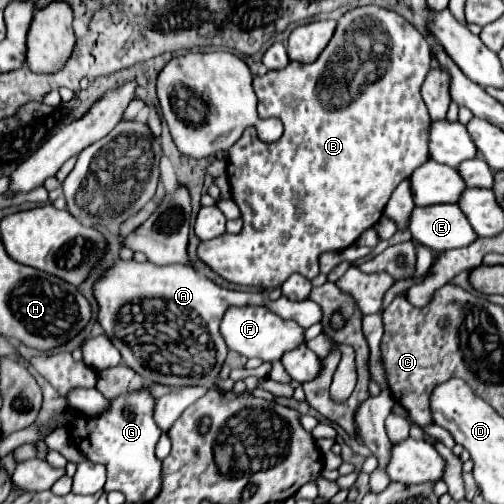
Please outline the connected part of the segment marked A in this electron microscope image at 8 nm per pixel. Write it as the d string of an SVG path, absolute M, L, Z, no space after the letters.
M119 260L101 280L95 284L95 298L99 302L99 324L111 338L115 348L121 352L123 362L133 368L145 382L157 382L165 386L205 386L209 388L219 376L221 366L227 358L227 344L219 332L219 324L231 306L253 306L263 304L263 292L241 292L227 290L213 280L199 276L193 268L179 264L155 266L151 262L125 262Z

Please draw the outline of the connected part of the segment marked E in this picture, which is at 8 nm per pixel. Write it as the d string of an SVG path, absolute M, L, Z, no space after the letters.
M457 204L413 208L409 230L415 240L437 252L465 248L479 238Z

